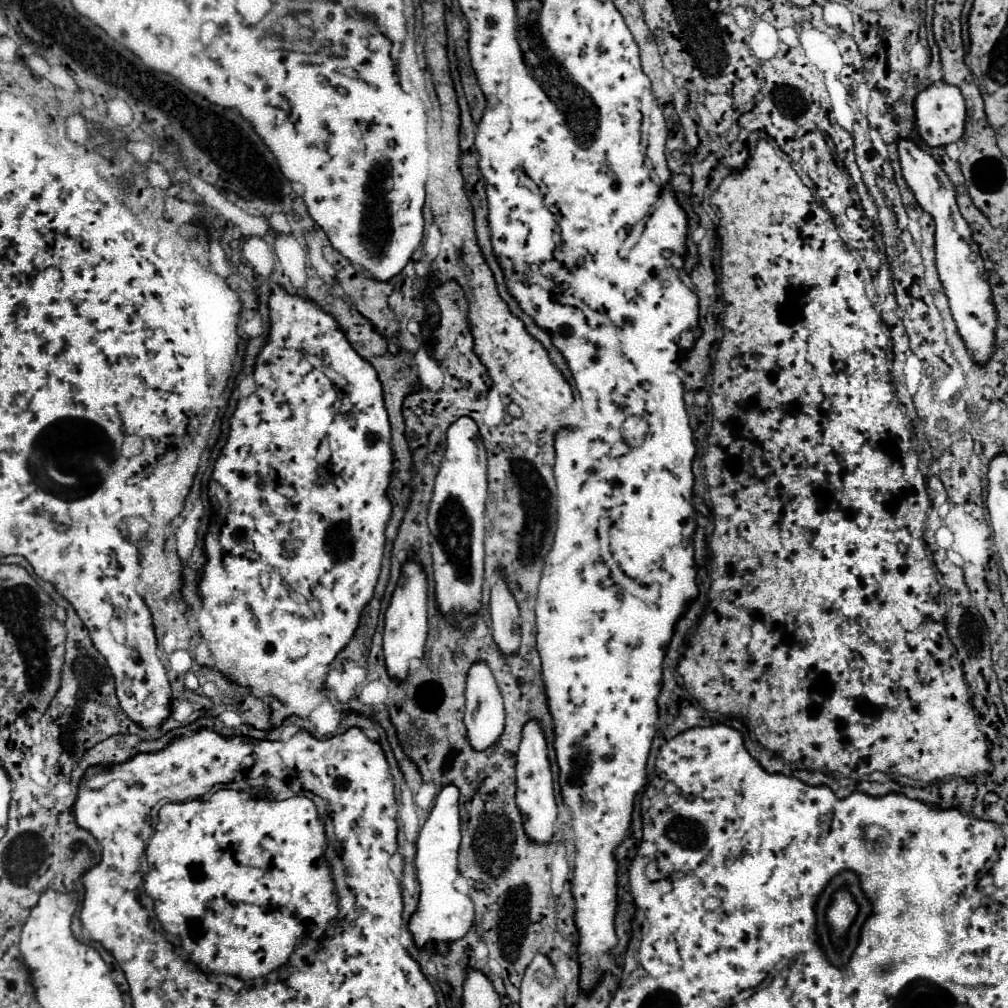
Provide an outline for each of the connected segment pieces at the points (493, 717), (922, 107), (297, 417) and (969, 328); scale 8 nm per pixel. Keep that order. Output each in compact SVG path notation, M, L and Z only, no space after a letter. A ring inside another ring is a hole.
M476 661L466 677L466 715L464 723L468 729L468 741L474 749L482 751L484 747L490 747L504 731L504 707L502 707L502 695L496 685L496 679L486 665L486 661Z
M934 83L926 91L918 93L914 109L916 109L918 133L930 147L942 147L962 137L964 123L966 123L966 103L958 87L948 83Z
M276 287L276 291L270 297L270 319L272 319L272 327L270 327L270 337L268 343L262 347L258 359L256 359L256 371L254 371L254 381L256 381L256 391L238 401L238 407L230 419L230 435L228 441L214 465L212 480L216 481L226 489L228 499L230 499L230 509L226 515L226 521L220 529L220 535L206 535L206 565L202 569L200 575L200 597L204 607L210 611L210 615L216 621L216 633L220 637L220 657L216 661L216 669L222 671L228 679L244 685L244 687L252 687L256 693L270 693L270 681L302 681L304 675L314 667L314 665L330 665L332 659L336 657L338 651L344 649L344 645L348 643L348 639L352 639L352 631L356 629L356 623L360 621L360 613L364 609L364 605L372 599L374 593L374 585L378 581L380 575L380 563L382 563L382 555L384 555L384 529L386 523L390 519L392 513L392 505L386 497L386 487L390 481L390 471L392 471L392 449L390 449L390 421L388 421L388 413L382 401L382 385L378 381L376 371L372 369L370 363L364 363L364 359L360 359L356 355L356 351L352 351L348 339L344 337L344 333L340 331L340 327L336 327L336 321L320 311L312 301L306 301L304 297L294 297L284 293L282 287ZM322 439L328 439L330 447L332 447L332 467L328 467L336 481L320 487L316 483L318 473L316 473L316 451L322 443ZM270 469L276 471L276 479L270 479ZM278 485L286 485L286 487L294 487L294 495L286 497L278 491ZM244 553L256 553L258 559L256 561L248 561L244 557ZM266 571L270 573L270 585L266 589L260 587L260 573Z
M900 137L896 139L898 145L898 159L902 167L902 177L910 191L914 193L918 205L932 215L936 225L936 267L942 281L942 287L946 291L946 297L950 301L952 317L958 325L958 333L962 335L968 351L972 353L976 363L984 363L990 359L994 351L994 327L996 327L996 311L990 301L990 285L988 275L984 269L984 263L980 259L980 251L976 243L972 241L972 233L968 223L958 211L956 205L956 193L954 185L950 183L948 175L942 171L942 167L936 163L936 159L922 151L912 139Z

